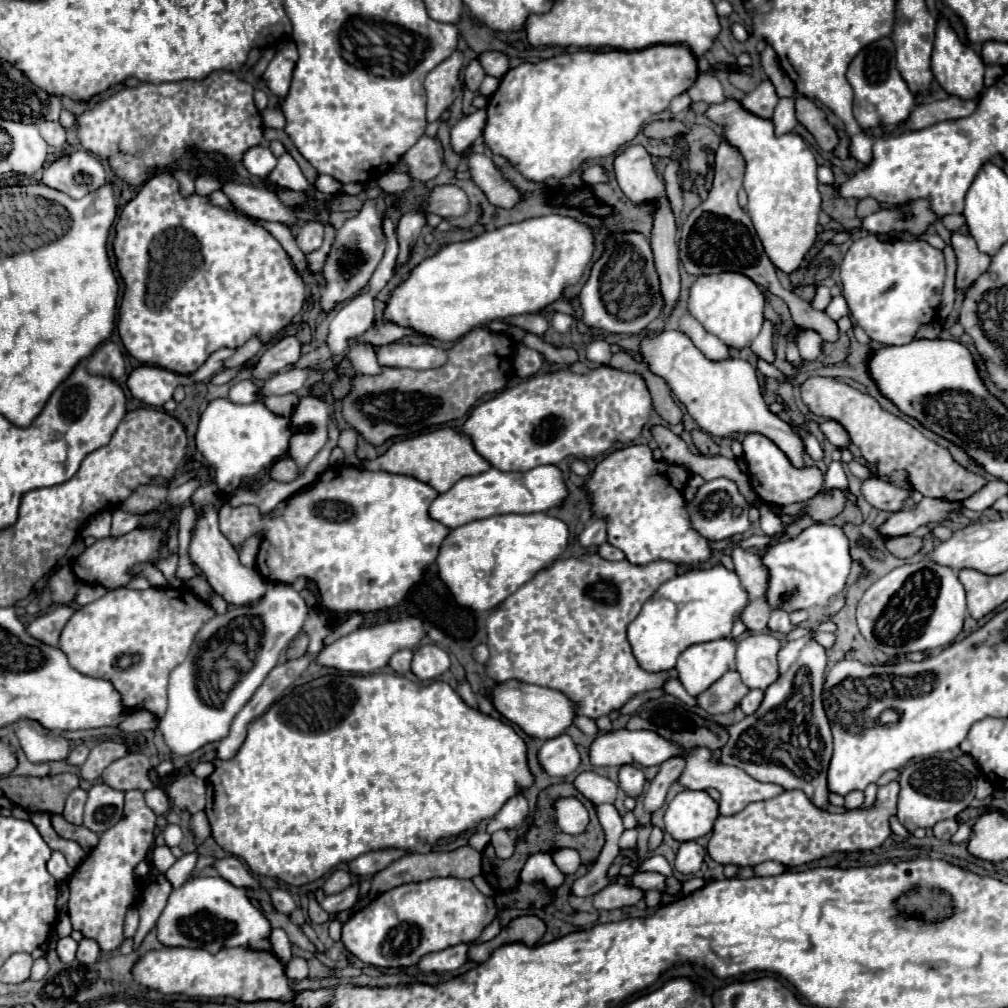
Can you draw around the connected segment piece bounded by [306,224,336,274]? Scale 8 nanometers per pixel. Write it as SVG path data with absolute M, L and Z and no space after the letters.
M328 224L328 226L326 226L326 240L324 240L322 248L318 248L318 250L314 250L314 252L310 252L310 254L306 254L308 270L310 270L312 274L320 274L320 272L322 272L322 268L324 268L324 262L326 262L326 258L328 258L330 250L332 250L334 234L336 234L336 230L334 230L334 228Z

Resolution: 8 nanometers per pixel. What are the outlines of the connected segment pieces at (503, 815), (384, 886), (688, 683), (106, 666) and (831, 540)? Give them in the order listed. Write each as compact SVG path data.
M516 794L516 796L512 796L512 798L500 808L500 812L492 818L492 822L488 824L486 832L492 834L492 832L496 832L496 830L500 830L500 828L502 828L502 830L516 828L516 826L520 826L526 818L528 818L528 802L526 802L524 796Z
M460 846L456 850L450 852L428 852L428 854L408 854L402 860L396 860L394 864L390 864L388 868L384 868L382 872L378 872L372 880L372 896L378 896L390 888L396 888L398 884L406 884L406 882L422 882L422 880L430 880L430 878L438 878L438 876L454 876L454 878L474 878L480 874L482 866L482 854L478 850L474 850L472 846Z
M728 638L690 646L678 658L678 680L682 682L688 694L700 696L726 672L736 670L734 652L736 644Z
M118 588L76 610L62 628L58 648L78 672L112 682L124 708L148 710L160 720L168 706L166 686L170 672L186 660L196 634L214 616L214 608L188 588L184 588L184 594L170 588Z
M812 524L804 528L796 538L774 542L762 554L762 564L768 570L766 602L770 610L808 610L824 608L834 596L838 596L848 580L852 558L848 552L848 538L840 526Z

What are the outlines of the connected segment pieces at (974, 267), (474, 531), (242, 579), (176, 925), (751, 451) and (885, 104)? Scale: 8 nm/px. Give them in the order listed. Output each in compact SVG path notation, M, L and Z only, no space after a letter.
M954 232L952 246L958 256L958 272L956 272L956 288L966 292L978 276L982 276L990 266L990 256L982 254L972 236L964 236Z
M500 514L450 530L436 558L438 576L454 600L472 610L494 610L530 576L554 562L568 546L568 526L546 514Z
M190 464L188 468L200 468L198 478L204 482L202 488L198 488L192 494L192 504L196 506L196 530L190 538L190 558L192 562L202 570L208 584L216 594L220 594L228 604L232 606L246 606L252 602L258 602L266 594L266 578L256 570L242 566L238 560L238 552L232 548L232 544L226 540L226 536L218 530L218 508L222 506L222 492L214 482L208 480L208 472L202 468L202 464Z
M200 876L188 880L182 888L172 890L168 904L162 910L158 924L158 940L164 946L182 946L182 948L204 948L208 952L218 952L222 944L246 946L254 950L270 950L270 922L262 912L250 904L244 888L232 886L224 878Z
M748 434L742 438L742 446L744 446L744 460L748 464L748 476L750 476L752 488L764 502L776 504L776 506L786 506L786 504L808 500L822 490L824 480L822 480L822 472L818 468L802 468L802 470L794 468L790 464L790 460L786 458L786 454L766 436Z
M880 38L862 48L850 62L846 78L854 90L854 118L858 120L860 128L866 130L878 126L880 122L880 126L892 130L908 118L914 106L914 94L908 90L896 68L896 46L892 38Z

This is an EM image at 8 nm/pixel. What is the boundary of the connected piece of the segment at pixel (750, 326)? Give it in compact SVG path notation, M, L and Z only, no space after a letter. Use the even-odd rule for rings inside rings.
M720 272L720 274L708 274L698 276L694 286L690 288L688 298L688 312L714 336L718 336L722 342L726 342L732 348L744 348L758 336L762 324L764 324L764 306L766 296L750 280L746 274L740 272Z

